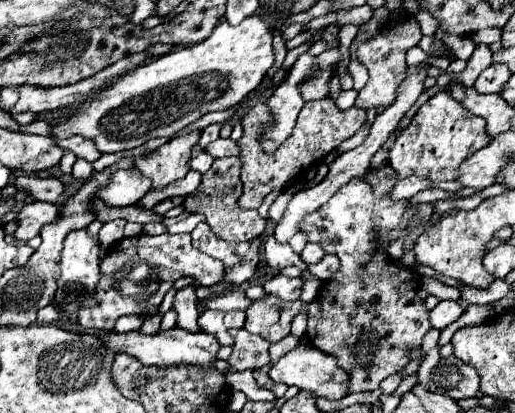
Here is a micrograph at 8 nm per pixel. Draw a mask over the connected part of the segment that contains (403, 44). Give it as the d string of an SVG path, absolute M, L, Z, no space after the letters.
M405 16L405 18L395 18L387 20L385 26L379 28L379 32L373 36L373 40L361 42L357 46L357 62L363 64L369 70L369 82L367 86L359 92L357 96L357 106L363 110L371 110L377 106L389 106L391 100L395 100L397 86L403 82L403 76L407 76L407 64L405 64L405 54L407 50L415 48L421 40L421 28L415 16Z

